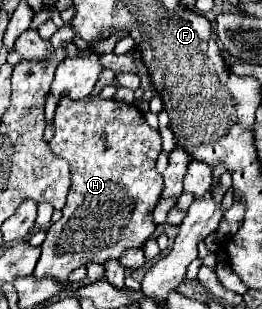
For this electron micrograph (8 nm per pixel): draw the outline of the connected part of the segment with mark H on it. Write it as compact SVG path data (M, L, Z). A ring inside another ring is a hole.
M88 96L82 100L62 98L54 112L54 130L50 148L56 156L68 160L72 184L62 218L48 228L48 236L42 244L42 256L32 276L56 276L58 280L64 280L78 266L86 266L88 262L104 264L112 258L120 260L126 250L142 248L152 238L156 228L152 212L164 190L162 176L154 166L158 154L162 152L162 138L158 130L146 124L144 114L134 104L104 100L100 96Z

